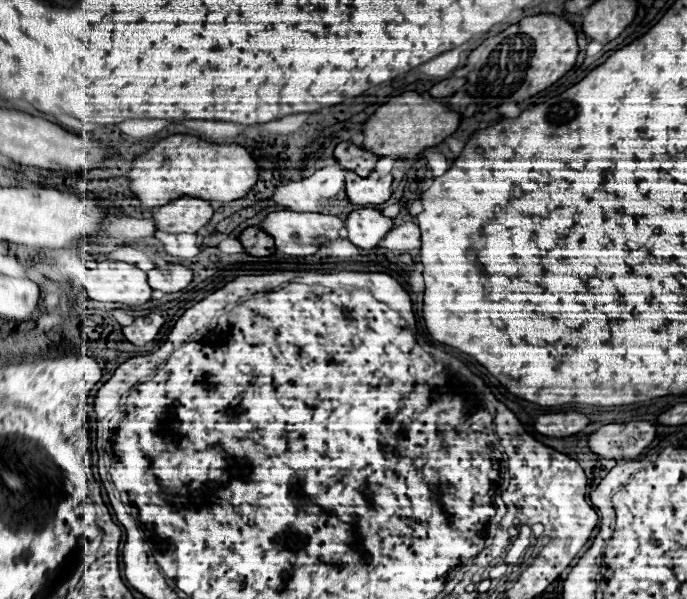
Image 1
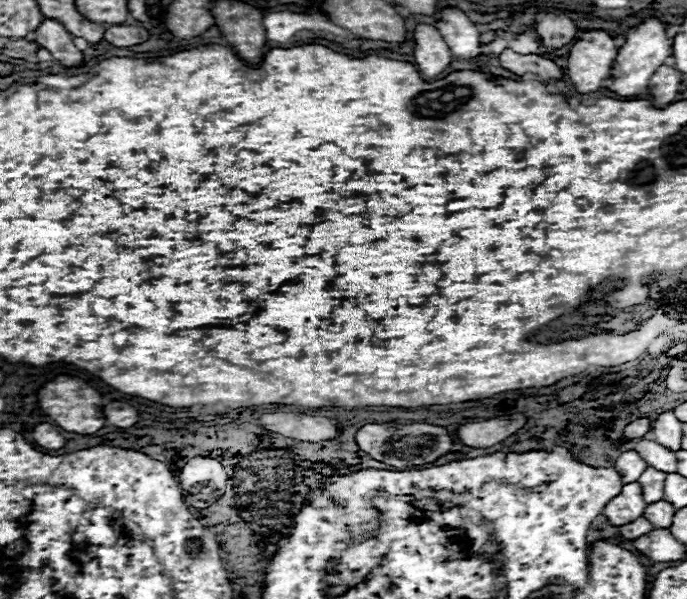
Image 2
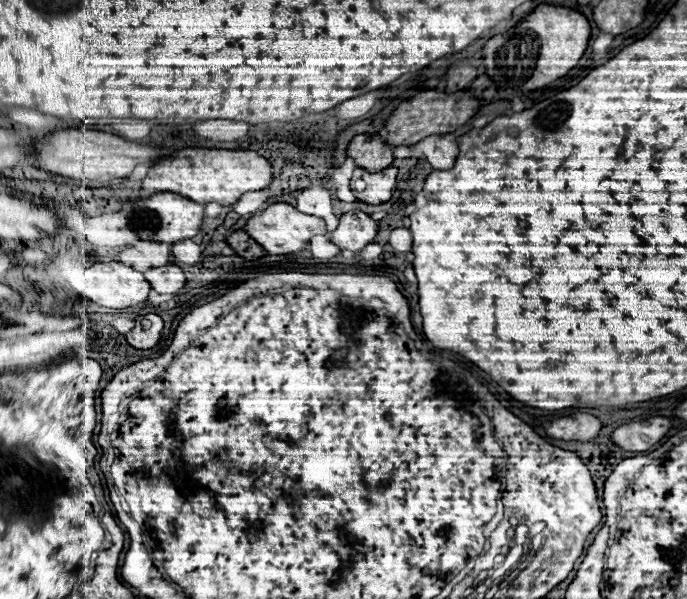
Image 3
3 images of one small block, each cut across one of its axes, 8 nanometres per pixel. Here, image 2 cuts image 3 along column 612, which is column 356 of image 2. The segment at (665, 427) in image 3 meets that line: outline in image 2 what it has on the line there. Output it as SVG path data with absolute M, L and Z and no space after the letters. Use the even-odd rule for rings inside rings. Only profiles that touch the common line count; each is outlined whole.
M394 422L384 424L366 424L356 432L356 444L362 452L370 454L374 460L396 466L396 468L410 468L430 464L442 454L450 450L454 438L440 426L430 424L412 424L412 426L398 426Z

